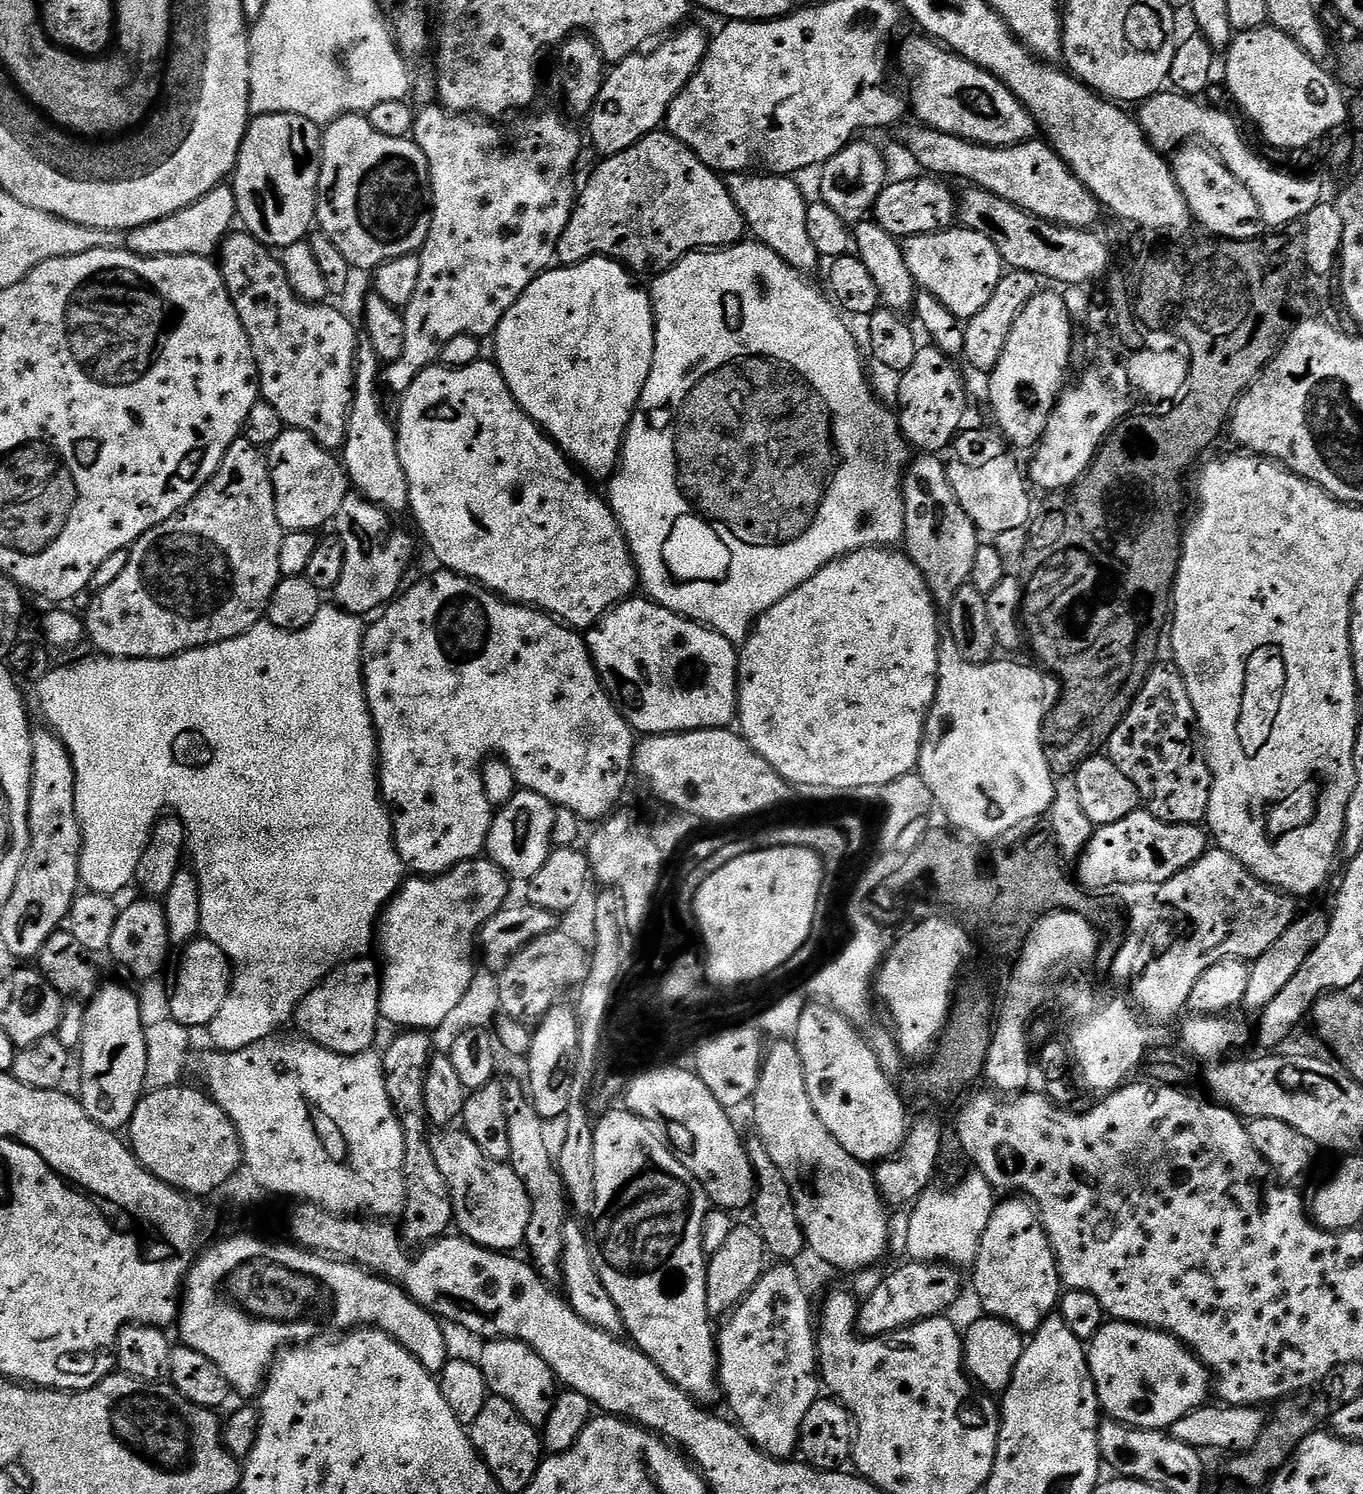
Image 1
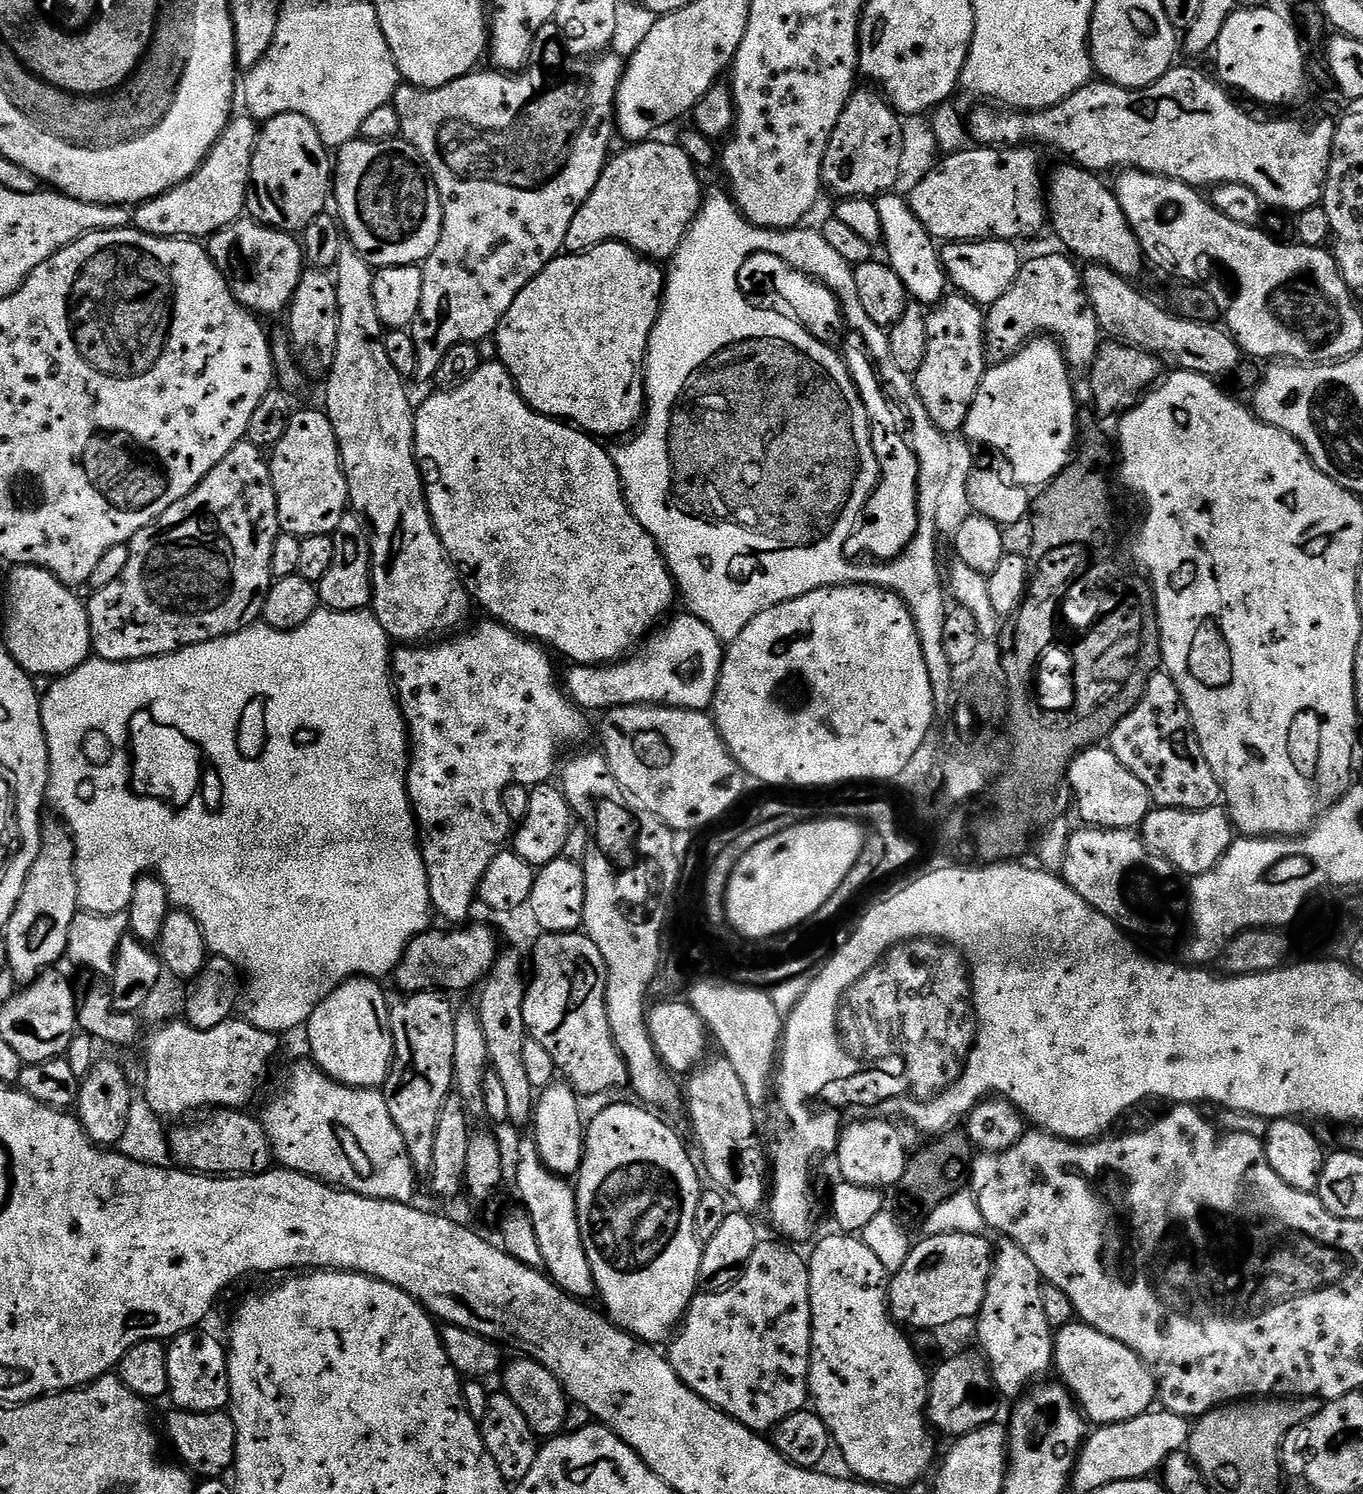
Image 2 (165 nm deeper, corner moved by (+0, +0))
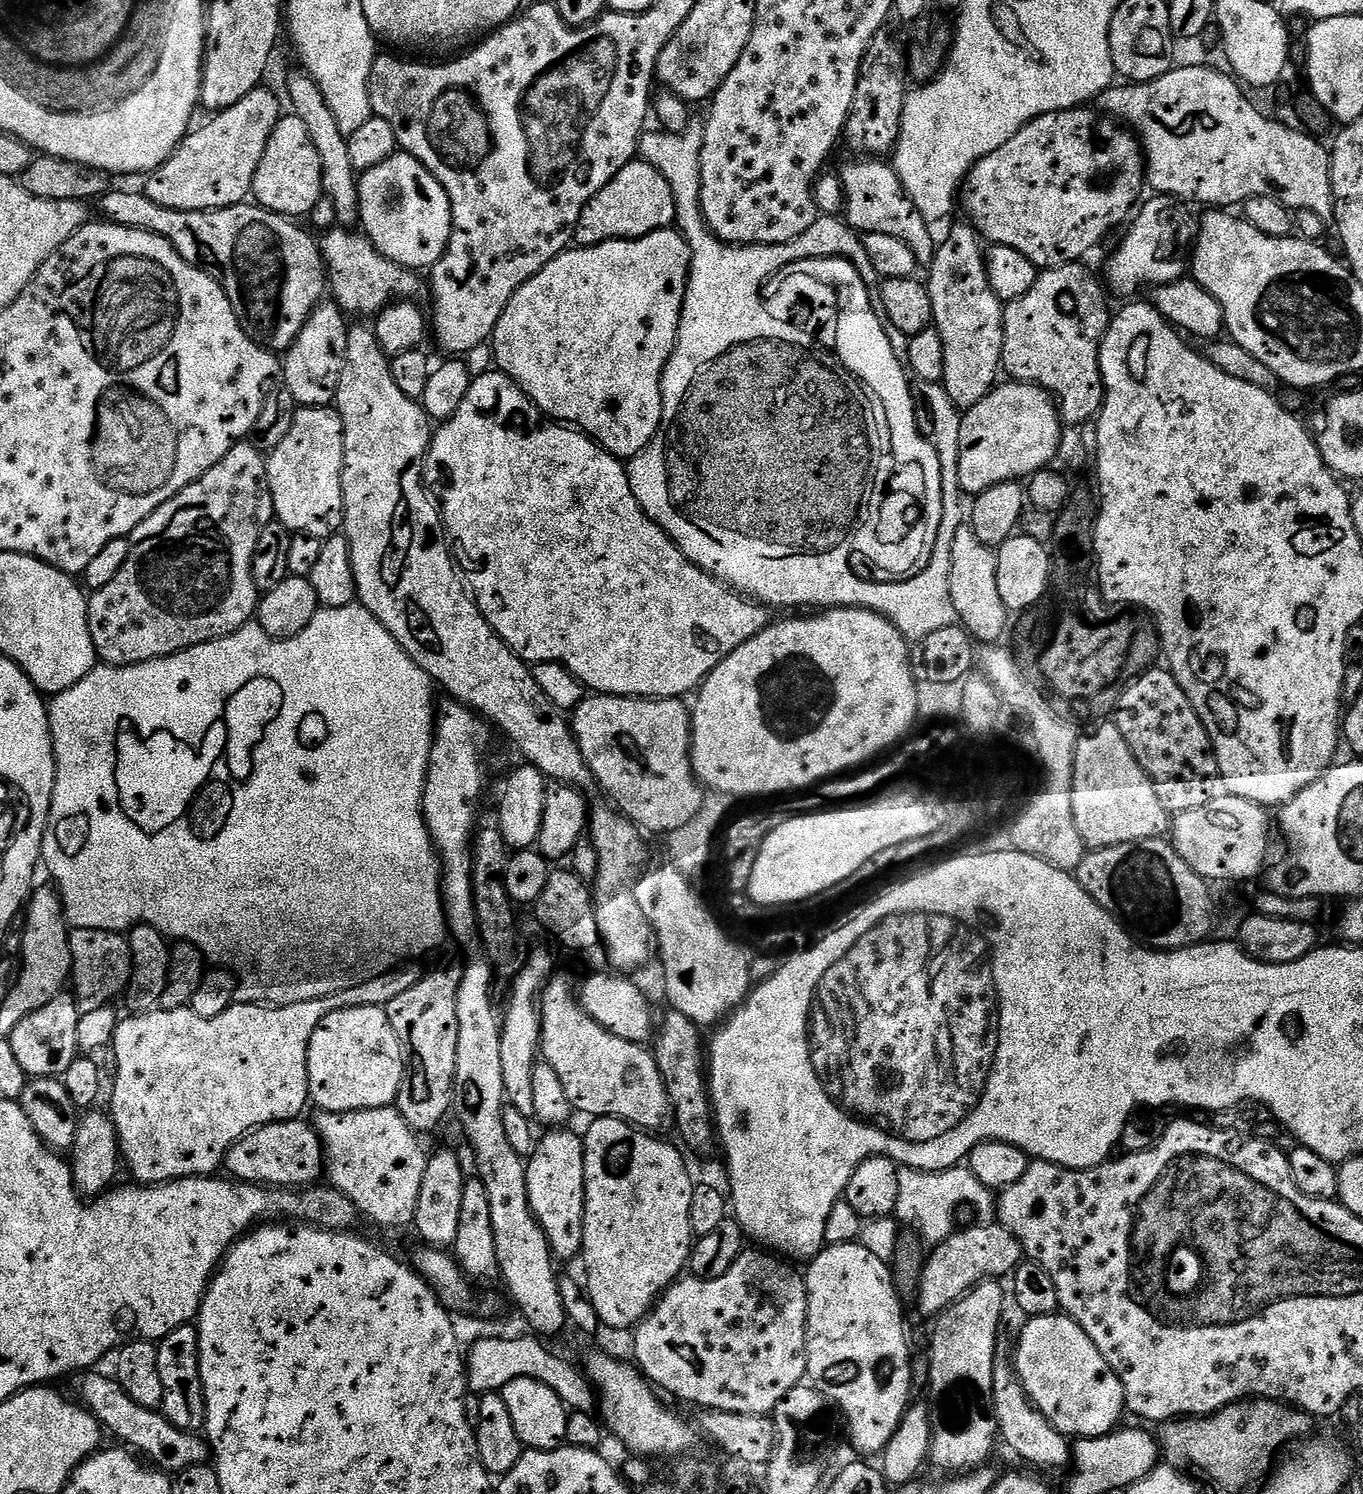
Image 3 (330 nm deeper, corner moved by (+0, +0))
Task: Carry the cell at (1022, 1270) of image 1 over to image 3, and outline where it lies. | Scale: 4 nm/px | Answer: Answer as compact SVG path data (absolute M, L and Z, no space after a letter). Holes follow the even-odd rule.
M1004 1342L996 1345L996 1361L994 1362L994 1410L996 1427L1001 1441L1008 1443L1008 1448L1016 1456L1021 1456L1028 1464L1036 1468L1069 1467L1072 1458L1072 1444L1069 1437L1063 1436L1048 1421L1036 1405L1028 1399L1024 1387L1020 1385L1020 1377L1016 1375L1010 1348Z

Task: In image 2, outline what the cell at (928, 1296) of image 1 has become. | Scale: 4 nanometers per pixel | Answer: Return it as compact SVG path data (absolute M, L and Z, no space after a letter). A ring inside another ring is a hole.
M948 1233L925 1235L921 1244L913 1243L905 1265L894 1273L886 1288L886 1307L893 1321L905 1329L939 1330L948 1322L979 1317L994 1263L994 1244L986 1237Z

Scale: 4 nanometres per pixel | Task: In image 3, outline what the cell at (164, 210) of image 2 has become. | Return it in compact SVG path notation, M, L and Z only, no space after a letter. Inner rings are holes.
M267 86L250 90L250 94L242 98L242 102L234 102L234 106L215 113L209 124L204 124L201 128L193 127L174 149L167 162L147 173L145 180L148 181L142 184L142 191L150 198L150 202L158 202L158 206L166 206L170 210L205 212L245 203L252 196L252 183L258 170L258 162L262 162L262 154L266 154L266 142L270 142L270 134L274 134L274 126L281 115L280 100Z

